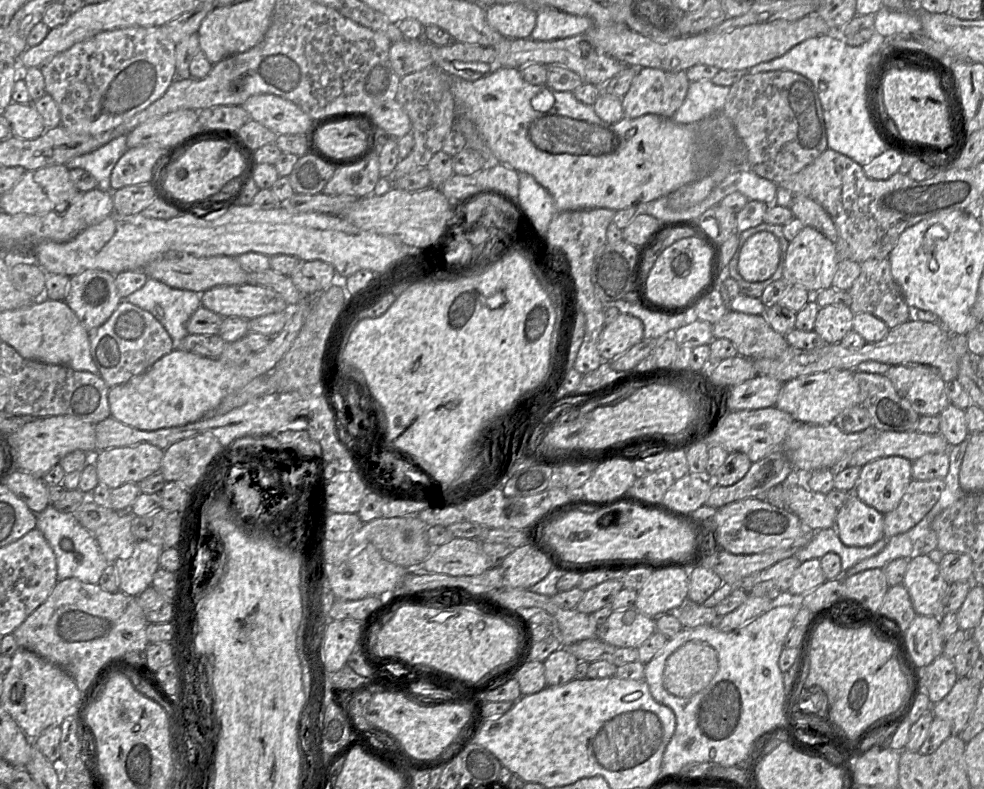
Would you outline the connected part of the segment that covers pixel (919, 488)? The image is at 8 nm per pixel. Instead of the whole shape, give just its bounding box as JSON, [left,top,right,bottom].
[883,479,944,539]

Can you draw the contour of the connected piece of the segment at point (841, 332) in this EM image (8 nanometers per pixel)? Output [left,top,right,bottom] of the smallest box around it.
[813,304,854,344]

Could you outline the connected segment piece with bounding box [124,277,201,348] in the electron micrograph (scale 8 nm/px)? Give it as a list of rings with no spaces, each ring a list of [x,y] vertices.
[[[148,277],[148,280],[146,281],[142,288],[135,291],[124,300],[151,313],[166,329],[172,340],[175,342],[176,348],[176,343],[188,335],[186,323],[192,316],[192,314],[201,306],[200,295],[201,293],[196,293],[194,291],[172,288],[159,280]]]

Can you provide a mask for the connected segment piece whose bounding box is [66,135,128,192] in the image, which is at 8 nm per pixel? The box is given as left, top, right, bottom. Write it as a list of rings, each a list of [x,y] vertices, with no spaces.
[[[121,135],[90,153],[73,158],[66,166],[69,170],[86,170],[95,178],[98,189],[111,192],[111,174],[118,160],[128,149],[126,140],[127,135]]]

